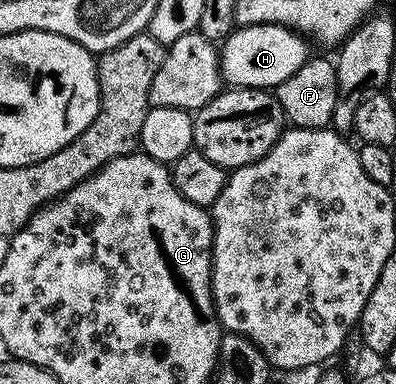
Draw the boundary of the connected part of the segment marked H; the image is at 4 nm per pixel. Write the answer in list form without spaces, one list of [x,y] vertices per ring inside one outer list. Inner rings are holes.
[[[243,26],[234,29],[229,37],[220,43],[221,77],[230,87],[251,90],[269,90],[283,80],[295,76],[299,68],[309,61],[310,43],[296,30],[287,26]]]

